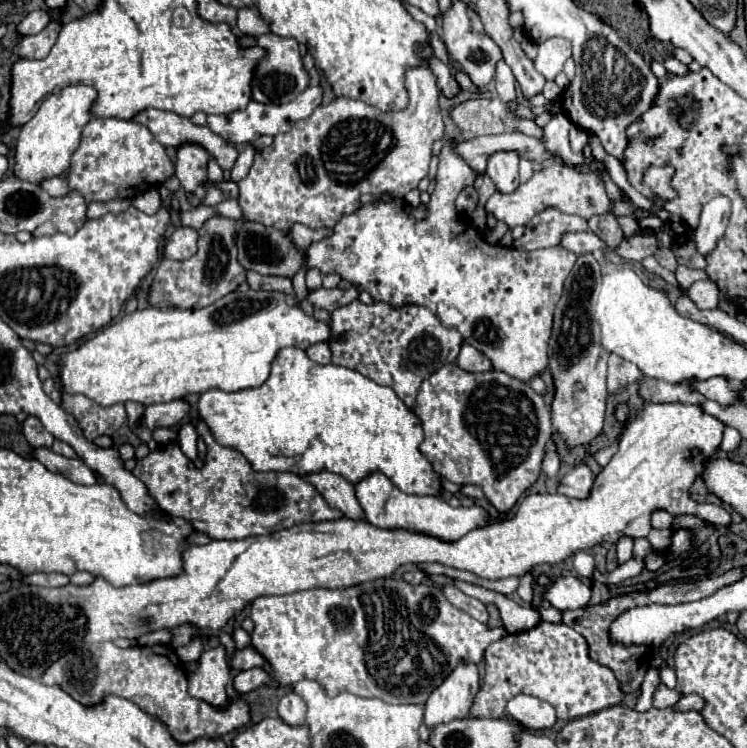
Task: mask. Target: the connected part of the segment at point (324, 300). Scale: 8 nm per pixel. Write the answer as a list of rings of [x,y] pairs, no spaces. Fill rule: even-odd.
[[[350,287],[348,291],[340,291],[340,289],[312,289],[308,291],[308,301],[316,307],[316,309],[326,309],[326,311],[334,311],[350,301],[354,301],[358,297],[358,289]]]

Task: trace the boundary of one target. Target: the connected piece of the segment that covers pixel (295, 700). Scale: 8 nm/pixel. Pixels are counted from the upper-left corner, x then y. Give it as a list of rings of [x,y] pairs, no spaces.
[[[288,691],[278,703],[278,715],[288,725],[302,725],[306,719],[306,703],[294,691]]]

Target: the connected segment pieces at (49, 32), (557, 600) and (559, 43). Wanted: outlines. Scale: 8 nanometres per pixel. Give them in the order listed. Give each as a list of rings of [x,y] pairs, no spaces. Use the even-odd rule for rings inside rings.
[[[50,21],[50,25],[44,31],[22,37],[20,43],[12,51],[14,51],[14,55],[18,55],[22,59],[44,59],[50,53],[52,45],[56,43],[58,33],[60,33],[60,23]]]
[[[558,577],[552,585],[542,591],[542,599],[550,601],[552,607],[564,609],[578,609],[586,607],[592,597],[592,587],[584,583],[580,577]]]
[[[558,37],[558,39],[548,39],[544,43],[540,43],[540,51],[538,51],[538,57],[534,59],[534,65],[538,69],[538,73],[542,73],[546,79],[554,79],[566,59],[572,55],[572,49],[570,49],[570,41]]]

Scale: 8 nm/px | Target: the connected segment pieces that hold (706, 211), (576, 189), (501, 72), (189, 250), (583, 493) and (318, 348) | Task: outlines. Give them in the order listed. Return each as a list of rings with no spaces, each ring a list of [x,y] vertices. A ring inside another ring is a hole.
[[[724,195],[704,205],[702,215],[700,215],[700,225],[692,233],[698,253],[708,255],[716,249],[718,241],[724,237],[728,217],[730,217],[730,199],[726,199]]]
[[[540,165],[534,171],[534,177],[526,183],[522,183],[514,193],[494,193],[484,209],[488,213],[492,213],[496,219],[504,221],[510,229],[514,229],[516,225],[526,225],[536,213],[540,213],[542,209],[548,207],[558,207],[564,213],[570,215],[580,215],[584,219],[590,219],[592,215],[602,215],[602,213],[610,213],[610,205],[612,201],[606,195],[604,183],[602,179],[598,179],[598,175],[594,173],[578,173],[572,167],[564,167],[564,165]]]
[[[502,59],[496,65],[494,83],[496,83],[496,93],[498,93],[500,101],[506,105],[506,111],[510,111],[508,105],[512,101],[516,101],[516,81],[514,81],[514,75],[510,73],[510,67]]]
[[[178,227],[164,243],[164,257],[168,259],[190,259],[196,253],[198,231],[192,227]]]
[[[580,463],[560,479],[558,493],[566,495],[566,497],[582,499],[582,497],[590,497],[592,485],[594,485],[594,473],[592,473],[590,465],[588,463]]]
[[[320,341],[320,343],[310,345],[310,347],[306,349],[306,353],[308,353],[308,357],[310,357],[312,361],[316,361],[316,363],[322,363],[322,365],[330,363],[330,347],[328,347],[326,341]]]

